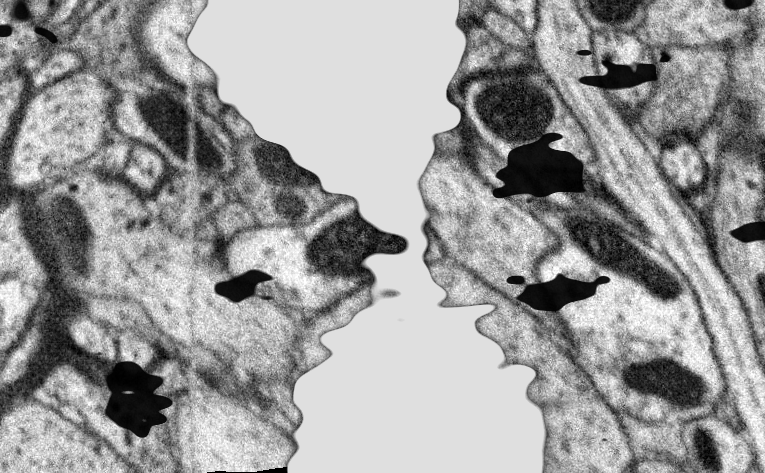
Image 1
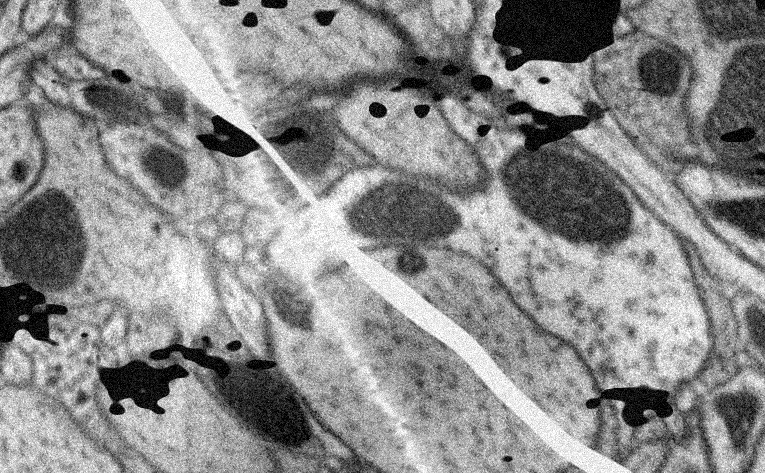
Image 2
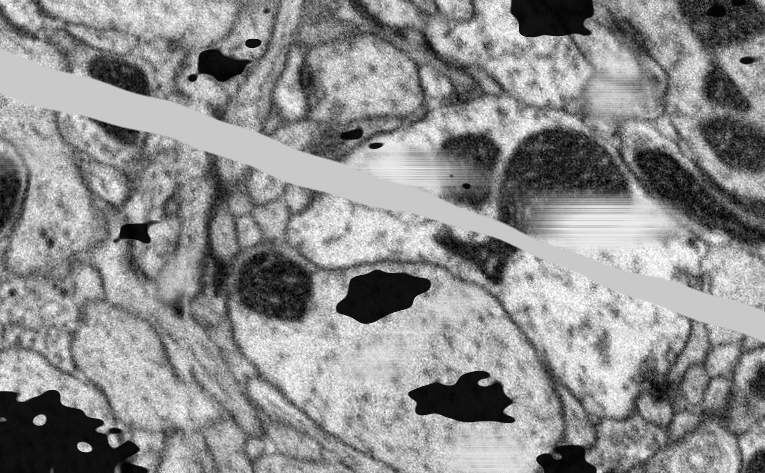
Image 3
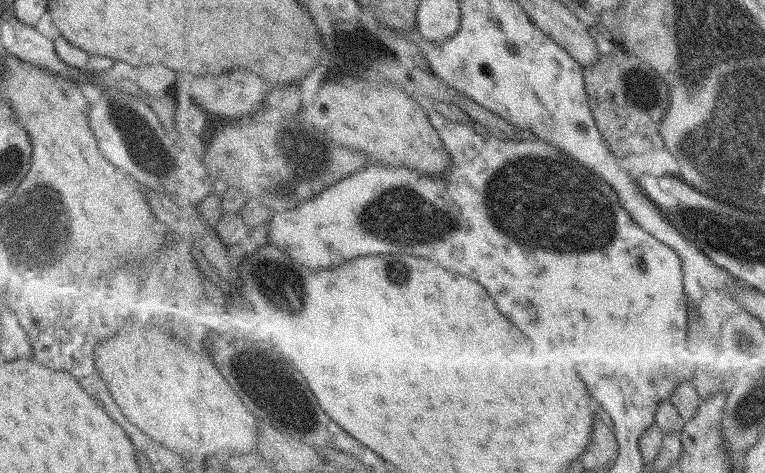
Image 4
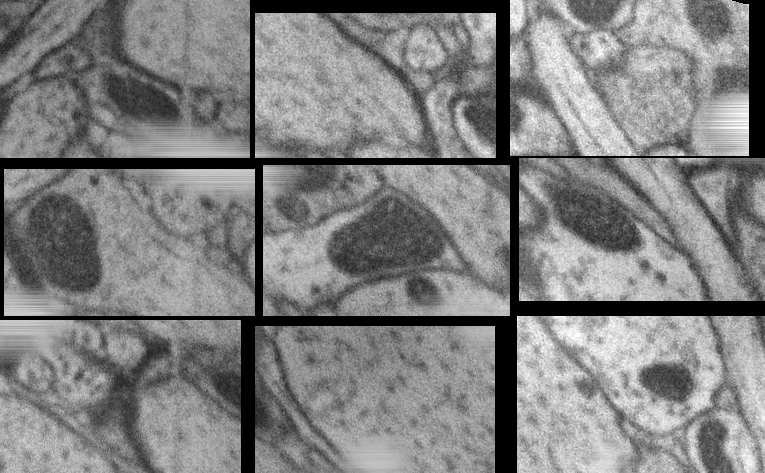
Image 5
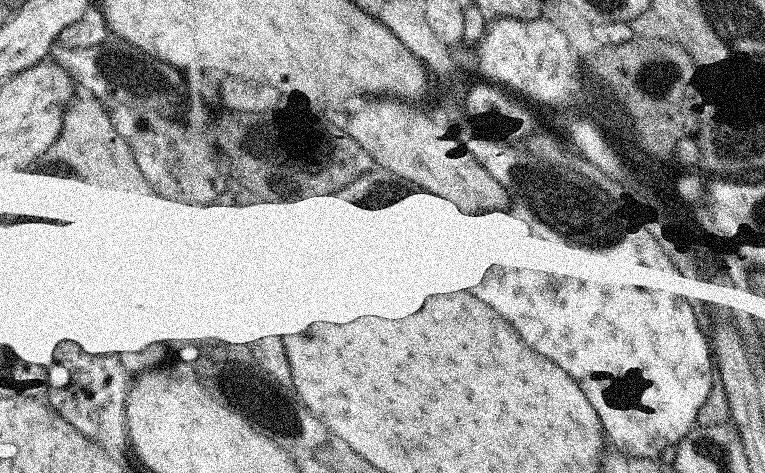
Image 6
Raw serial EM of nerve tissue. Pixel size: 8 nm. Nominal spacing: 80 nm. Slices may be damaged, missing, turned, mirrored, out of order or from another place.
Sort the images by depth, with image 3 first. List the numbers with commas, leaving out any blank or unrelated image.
3, 4, 2, 6, 5, 1

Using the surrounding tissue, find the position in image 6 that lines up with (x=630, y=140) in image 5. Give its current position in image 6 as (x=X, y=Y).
(x=648, y=132)

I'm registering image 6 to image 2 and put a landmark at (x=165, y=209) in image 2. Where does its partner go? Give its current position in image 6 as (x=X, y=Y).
(x=167, y=186)

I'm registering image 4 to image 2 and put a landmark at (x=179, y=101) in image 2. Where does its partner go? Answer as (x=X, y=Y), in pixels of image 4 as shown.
(x=176, y=88)

